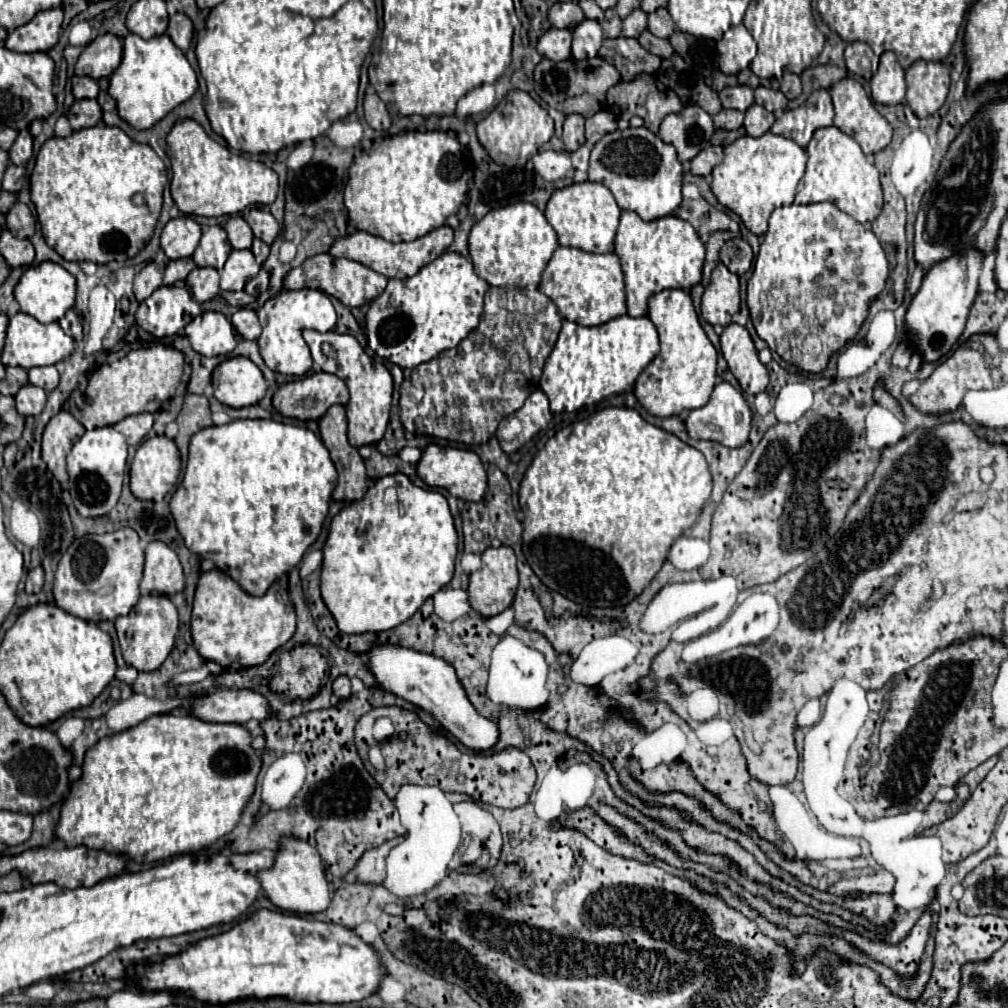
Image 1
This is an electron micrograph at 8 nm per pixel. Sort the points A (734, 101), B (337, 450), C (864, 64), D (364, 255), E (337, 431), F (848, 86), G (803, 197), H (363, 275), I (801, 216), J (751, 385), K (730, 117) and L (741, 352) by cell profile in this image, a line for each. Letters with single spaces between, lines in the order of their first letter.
A
B E
C
D
F
G
H
I
J L
K

